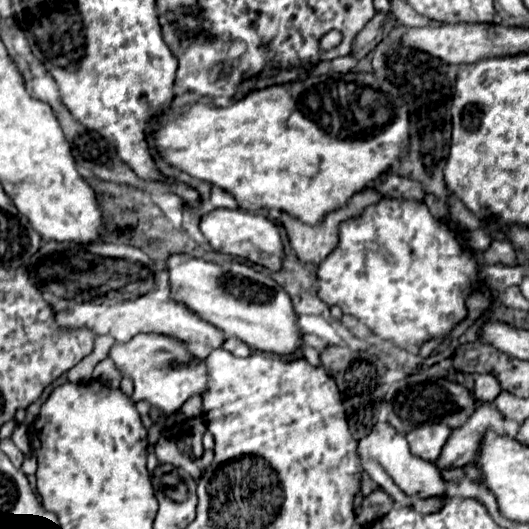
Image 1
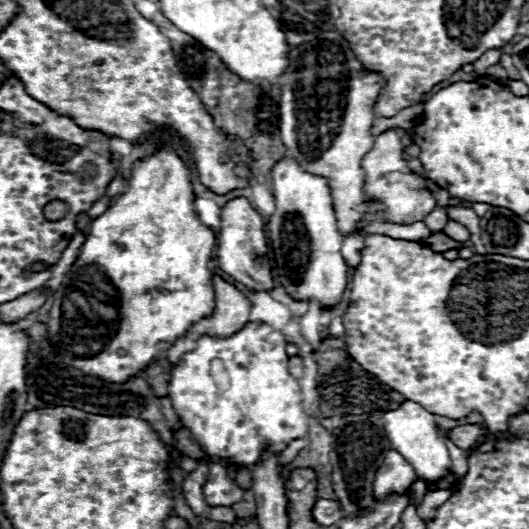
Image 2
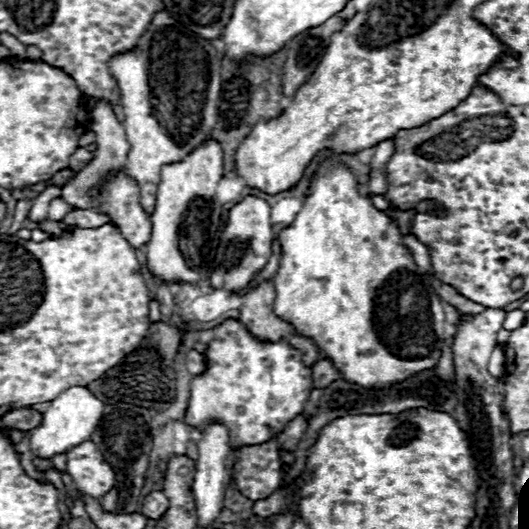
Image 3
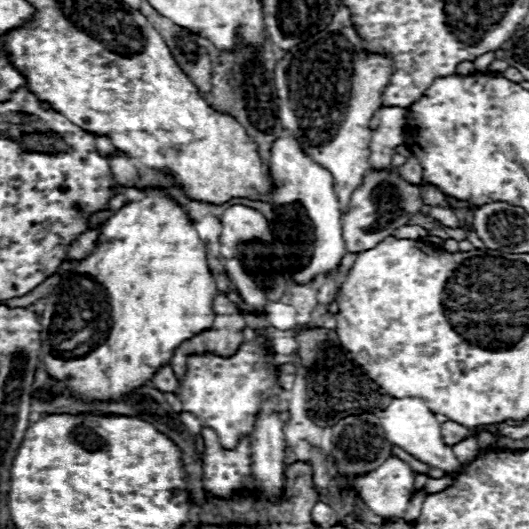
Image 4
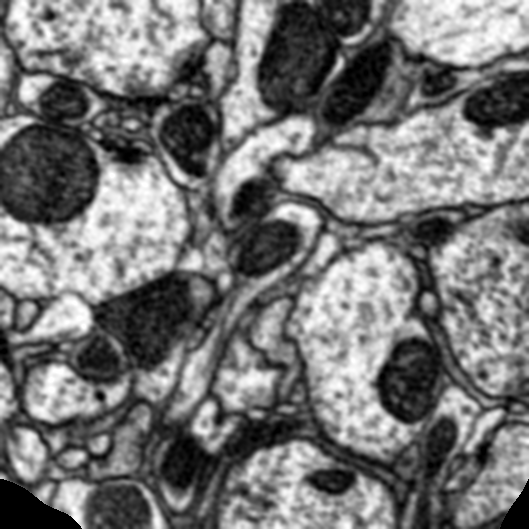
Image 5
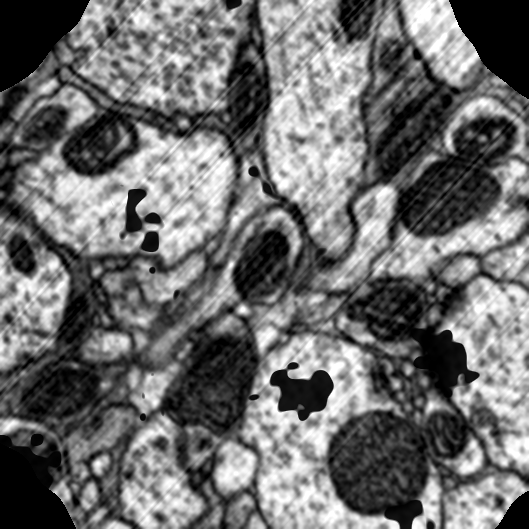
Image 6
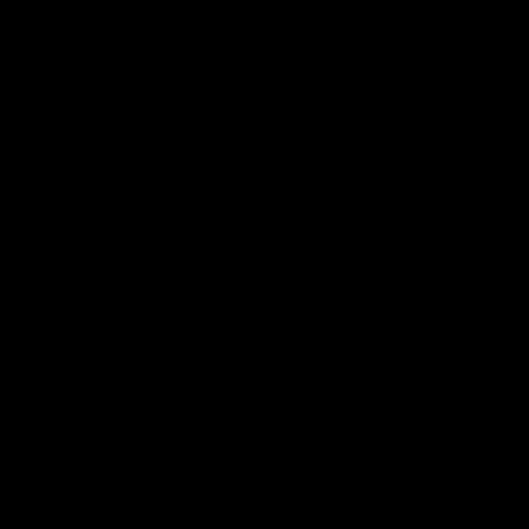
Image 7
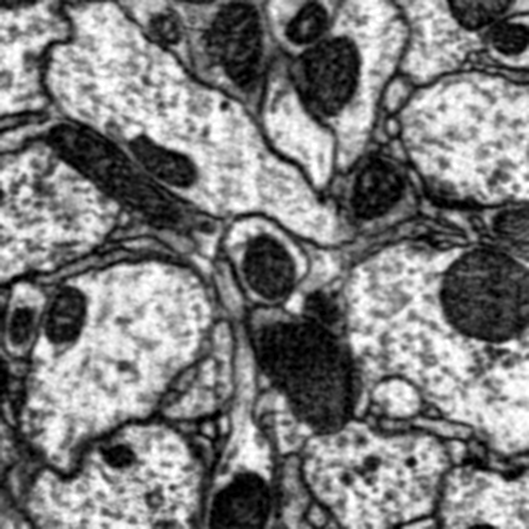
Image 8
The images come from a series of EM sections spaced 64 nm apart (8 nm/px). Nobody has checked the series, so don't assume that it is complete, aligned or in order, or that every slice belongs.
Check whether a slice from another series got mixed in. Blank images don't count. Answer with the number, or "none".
none

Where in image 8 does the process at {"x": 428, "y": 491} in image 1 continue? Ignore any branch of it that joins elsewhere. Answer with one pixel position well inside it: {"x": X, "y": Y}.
{"x": 399, "y": 399}

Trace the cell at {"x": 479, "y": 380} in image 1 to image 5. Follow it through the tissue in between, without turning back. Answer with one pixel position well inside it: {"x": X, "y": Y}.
{"x": 99, "y": 445}

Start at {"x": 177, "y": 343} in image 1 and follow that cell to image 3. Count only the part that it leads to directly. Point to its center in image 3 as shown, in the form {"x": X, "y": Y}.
{"x": 111, "y": 151}

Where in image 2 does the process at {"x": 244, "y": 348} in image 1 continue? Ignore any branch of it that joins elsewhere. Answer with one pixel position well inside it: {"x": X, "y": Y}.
{"x": 353, "y": 245}

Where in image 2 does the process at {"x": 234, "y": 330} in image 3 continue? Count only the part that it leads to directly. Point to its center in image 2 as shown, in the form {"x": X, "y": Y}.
{"x": 235, "y": 395}

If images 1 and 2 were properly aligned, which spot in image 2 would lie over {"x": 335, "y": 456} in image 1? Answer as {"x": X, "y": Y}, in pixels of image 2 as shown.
{"x": 432, "y": 382}

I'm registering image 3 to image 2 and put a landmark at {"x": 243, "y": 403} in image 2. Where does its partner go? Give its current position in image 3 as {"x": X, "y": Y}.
{"x": 241, "y": 397}

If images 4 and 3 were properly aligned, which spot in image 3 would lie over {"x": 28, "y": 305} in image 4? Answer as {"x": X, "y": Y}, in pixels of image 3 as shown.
{"x": 460, "y": 307}

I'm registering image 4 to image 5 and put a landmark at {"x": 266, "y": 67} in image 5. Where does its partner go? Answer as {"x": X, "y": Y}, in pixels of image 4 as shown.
{"x": 343, "y": 105}

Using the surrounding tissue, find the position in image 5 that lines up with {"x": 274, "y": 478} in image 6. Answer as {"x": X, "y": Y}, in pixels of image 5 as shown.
{"x": 53, "y": 278}

